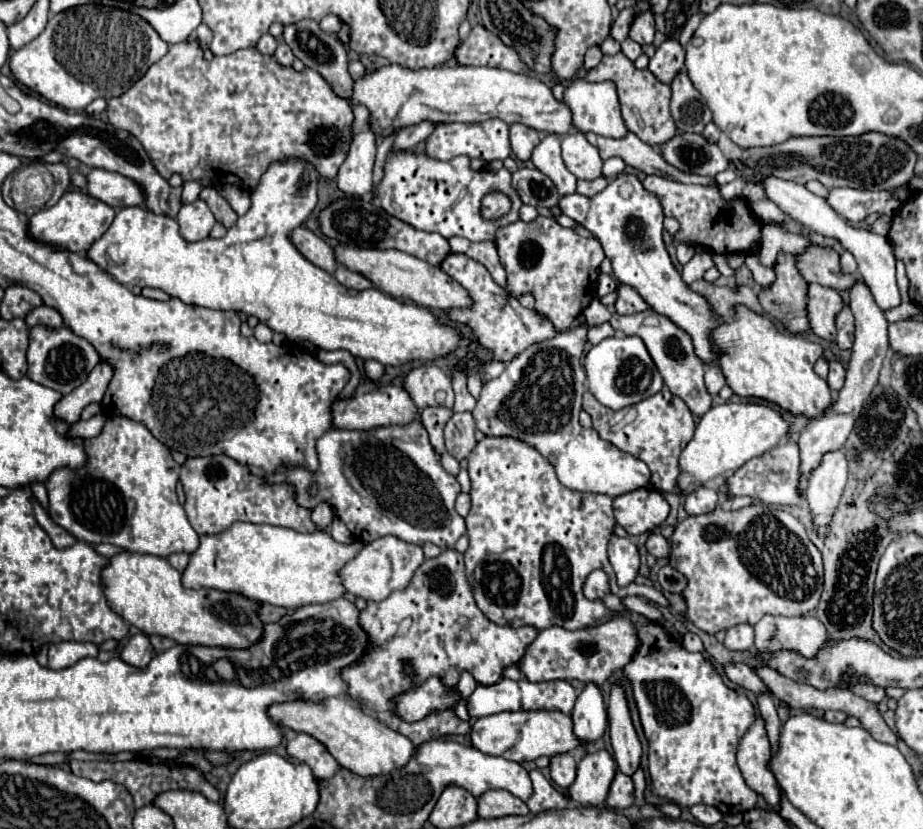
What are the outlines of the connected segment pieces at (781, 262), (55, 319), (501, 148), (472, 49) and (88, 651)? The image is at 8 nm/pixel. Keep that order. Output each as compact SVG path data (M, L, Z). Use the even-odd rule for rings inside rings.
M778 253L776 257L776 263L774 263L774 273L776 273L776 279L770 287L764 287L760 293L758 293L758 301L764 309L764 313L782 323L790 333L806 333L810 329L810 321L808 321L808 311L806 311L806 305L808 305L808 283L804 281L804 277L800 275L798 267L796 267L796 255L790 255L790 253Z
M36 307L28 317L26 317L26 325L28 327L36 327L36 325L46 325L46 327L62 327L64 325L64 319L62 315L52 309L52 307Z
M490 119L482 123L448 123L438 125L434 129L434 135L426 141L426 153L434 159L448 161L458 155L466 157L478 157L484 161L494 159L506 159L510 155L510 141L508 141L508 125L500 119Z
M472 27L468 39L456 49L456 61L460 65L486 65L508 71L524 73L528 67L518 59L516 51L510 51L496 35L490 35L484 27Z
M62 641L50 647L48 651L48 667L50 669L62 669L74 665L78 659L84 657L96 657L96 645L94 643L78 643L78 641Z

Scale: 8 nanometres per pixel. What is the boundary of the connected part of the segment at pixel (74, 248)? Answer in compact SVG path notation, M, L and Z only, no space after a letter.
M70 191L64 193L56 205L52 205L50 209L42 209L28 219L28 235L38 243L54 245L72 253L82 253L88 251L90 245L104 235L114 215L116 211L100 199L82 191Z

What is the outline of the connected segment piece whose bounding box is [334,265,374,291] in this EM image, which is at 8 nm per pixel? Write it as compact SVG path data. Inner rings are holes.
M338 265L334 277L336 277L344 287L350 287L350 289L358 289L358 291L362 291L362 289L374 287L370 279L366 279L364 275L360 275L360 273L356 273L356 271L350 271L350 269L344 267L344 265Z

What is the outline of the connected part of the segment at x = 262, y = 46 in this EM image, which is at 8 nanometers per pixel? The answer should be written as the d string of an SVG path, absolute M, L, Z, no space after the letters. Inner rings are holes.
M264 35L264 37L258 41L258 45L256 45L256 49L258 49L262 55L274 55L276 47L278 47L278 41L276 41L272 35Z

